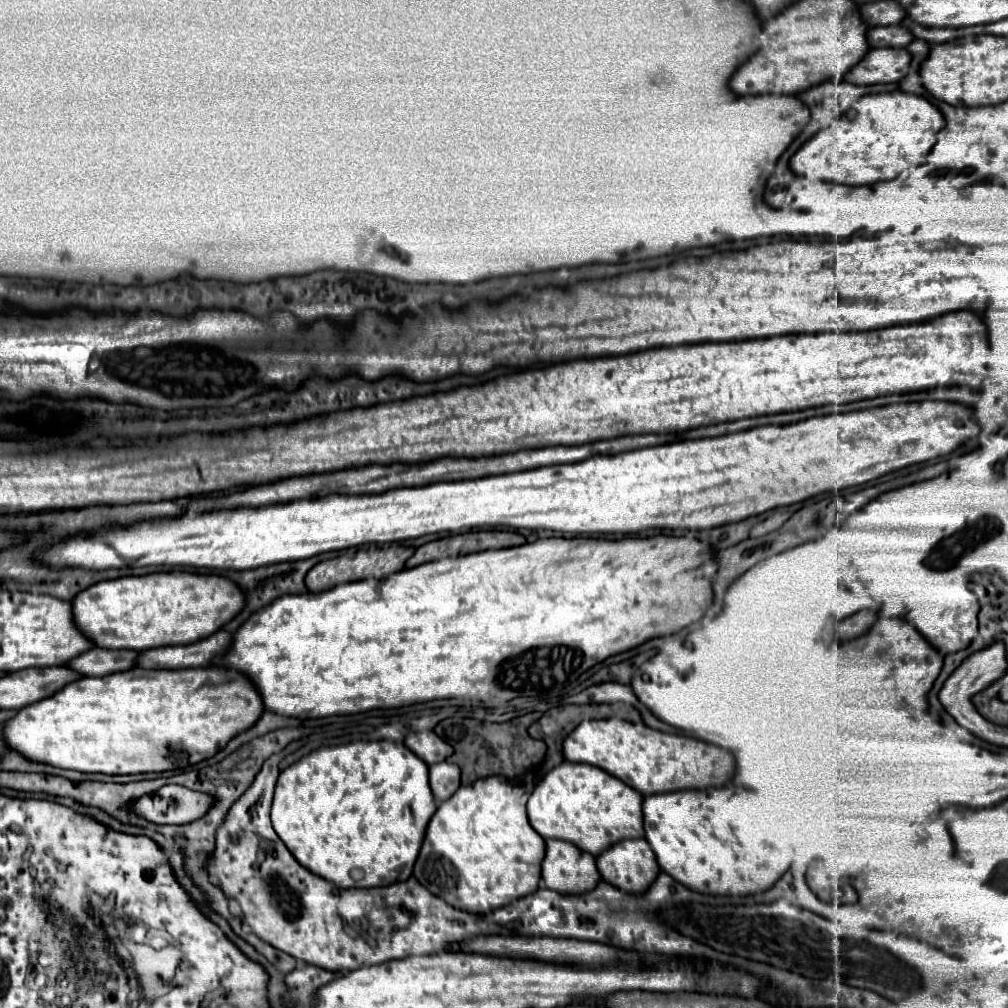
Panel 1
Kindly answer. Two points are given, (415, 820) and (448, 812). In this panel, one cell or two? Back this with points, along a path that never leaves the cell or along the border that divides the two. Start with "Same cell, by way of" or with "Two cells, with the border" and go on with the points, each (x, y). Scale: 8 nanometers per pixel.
Two cells, with the border (412, 876), (415, 861), (424, 843), (426, 828), (438, 806)

